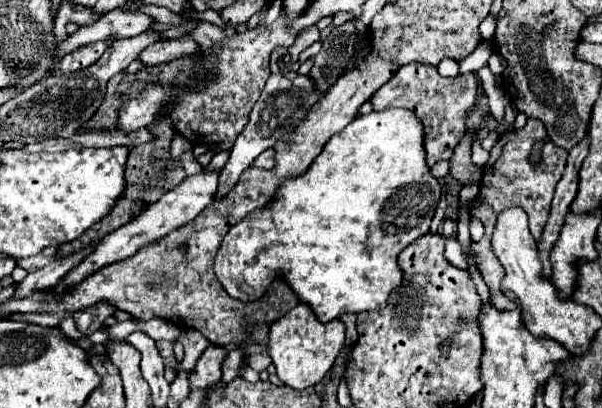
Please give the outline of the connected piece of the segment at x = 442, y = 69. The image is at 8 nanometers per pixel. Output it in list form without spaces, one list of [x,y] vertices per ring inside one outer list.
[[[441,61],[441,65],[437,65],[437,71],[441,77],[457,77],[459,65],[457,65],[457,61]]]

